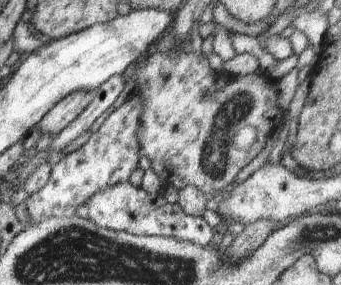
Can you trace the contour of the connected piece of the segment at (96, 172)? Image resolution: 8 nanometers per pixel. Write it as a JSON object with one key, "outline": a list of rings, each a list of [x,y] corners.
{"outline":[[[133,95],[110,114],[101,128],[91,133],[88,141],[79,149],[52,165],[46,185],[25,200],[32,223],[40,223],[52,216],[73,216],[78,205],[86,205],[96,192],[104,191],[117,183],[128,182],[130,175],[138,168],[138,156],[142,155],[137,129],[144,108],[143,97]]]}

